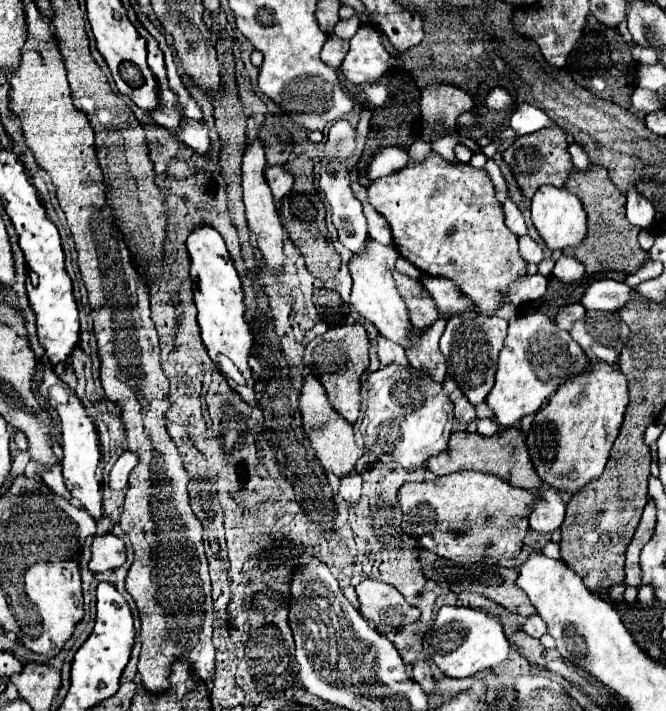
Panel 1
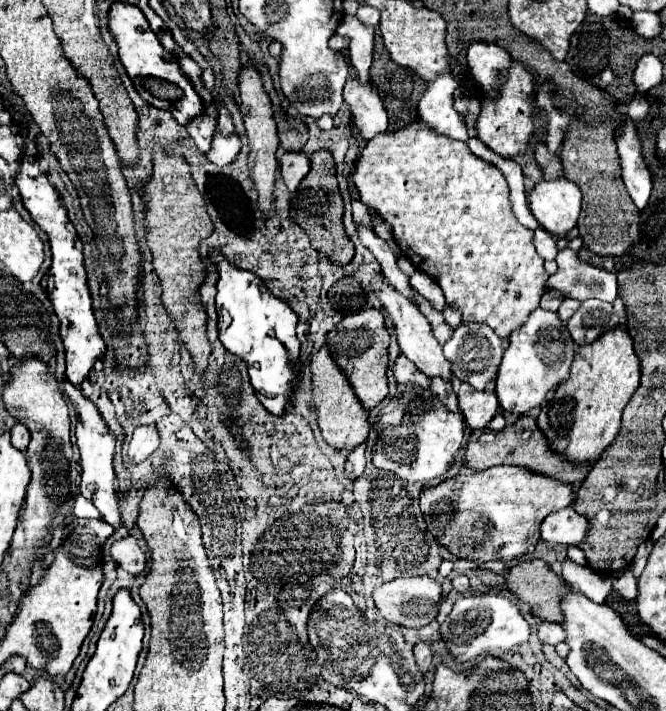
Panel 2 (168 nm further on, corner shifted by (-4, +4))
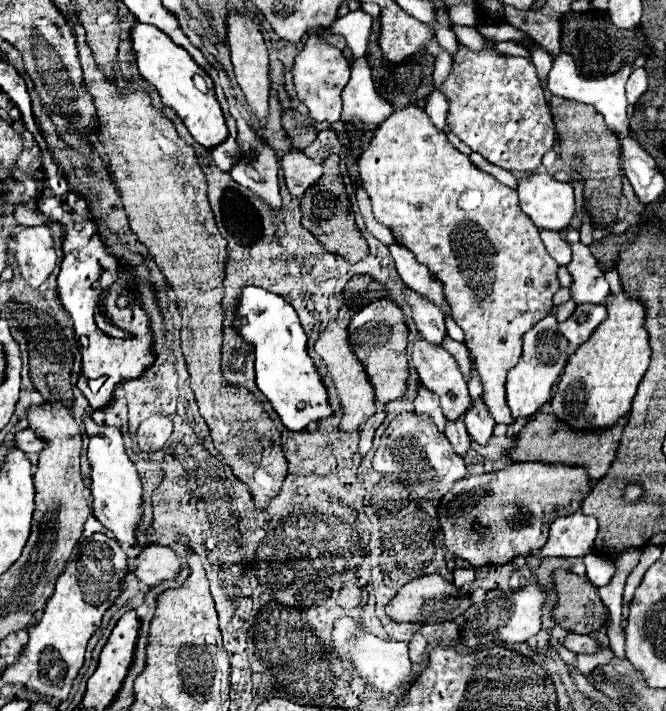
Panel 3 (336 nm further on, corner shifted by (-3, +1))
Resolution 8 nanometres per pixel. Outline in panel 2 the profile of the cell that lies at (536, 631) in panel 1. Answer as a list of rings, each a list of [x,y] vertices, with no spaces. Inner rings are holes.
[[[541,623],[539,639],[541,639],[541,643],[557,645],[557,643],[563,643],[567,639],[567,633],[559,623]]]

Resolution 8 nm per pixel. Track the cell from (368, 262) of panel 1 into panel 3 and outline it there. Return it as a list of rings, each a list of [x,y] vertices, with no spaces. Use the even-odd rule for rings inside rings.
[[[420,336],[420,338],[416,338],[416,352],[412,352],[412,362],[416,366],[420,382],[440,396],[444,416],[448,420],[458,420],[470,408],[472,398],[468,394],[466,380],[464,380],[464,376],[462,376],[462,372],[460,372],[460,368],[456,364],[456,360],[452,360],[452,354],[448,354],[448,350],[444,350],[442,346],[436,348],[434,344],[428,344],[428,340],[424,340]]]

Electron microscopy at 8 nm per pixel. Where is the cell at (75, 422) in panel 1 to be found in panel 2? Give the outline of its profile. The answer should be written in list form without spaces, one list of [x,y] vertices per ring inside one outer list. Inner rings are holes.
[[[77,399],[75,401],[75,411],[77,411],[77,447],[81,451],[81,495],[91,501],[103,515],[103,519],[113,525],[115,529],[119,529],[121,523],[121,513],[119,513],[119,489],[117,489],[117,475],[113,469],[113,461],[115,461],[115,435],[109,431],[109,427],[103,423],[101,413],[97,411],[97,407],[87,401],[87,399]]]

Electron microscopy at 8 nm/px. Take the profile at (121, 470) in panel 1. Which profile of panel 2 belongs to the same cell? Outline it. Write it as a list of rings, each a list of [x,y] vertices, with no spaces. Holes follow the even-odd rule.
[[[139,425],[129,443],[129,459],[131,463],[145,461],[159,447],[159,431],[149,425]]]

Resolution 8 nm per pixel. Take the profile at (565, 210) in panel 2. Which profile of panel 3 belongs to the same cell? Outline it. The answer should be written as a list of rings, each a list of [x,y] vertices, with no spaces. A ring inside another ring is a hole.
[[[528,174],[518,180],[522,212],[542,230],[562,232],[574,218],[574,190],[550,174]]]

